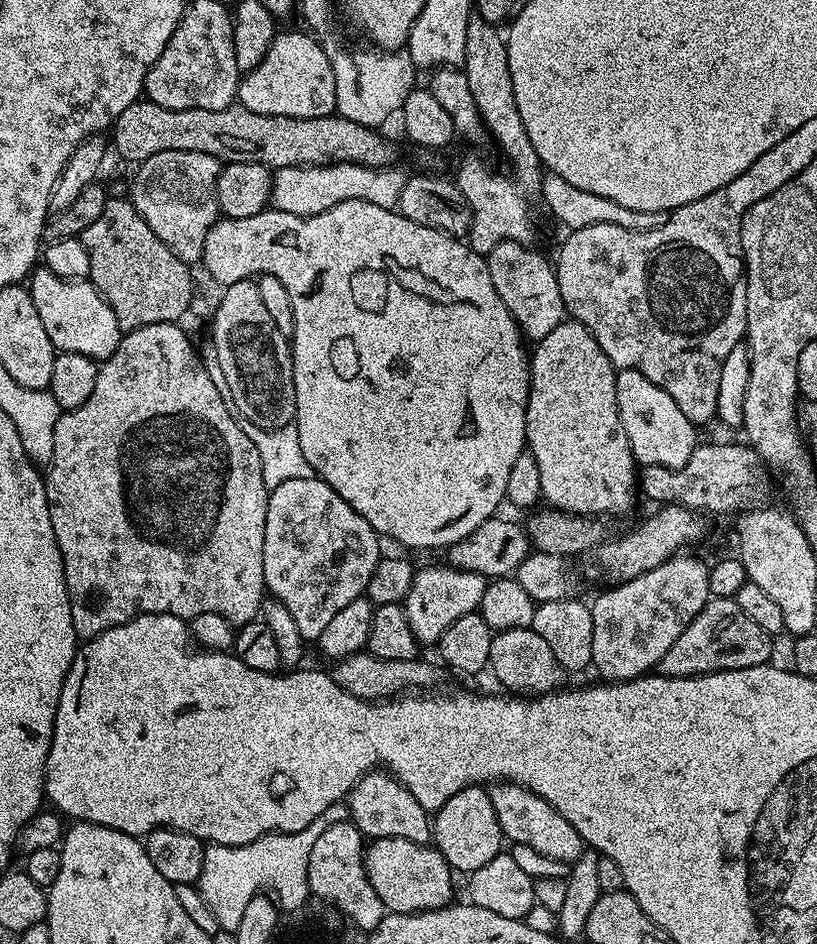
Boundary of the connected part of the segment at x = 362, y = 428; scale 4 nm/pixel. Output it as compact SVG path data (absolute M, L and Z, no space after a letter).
M347 200L346 202L338 202L338 206L330 206L330 210L322 210L322 214L314 214L313 216L286 214L282 210L269 206L263 212L254 214L250 218L217 219L215 226L206 234L202 257L203 264L205 270L220 283L220 286L233 284L241 278L259 278L262 276L278 278L278 282L282 282L282 286L286 286L286 291L290 293L290 306L294 306L294 322L296 323L290 337L290 347L292 349L294 386L296 387L296 418L294 423L298 430L298 442L302 446L302 454L306 454L306 462L310 462L313 473L326 481L334 490L334 494L338 494L346 503L354 506L354 510L358 510L358 514L362 514L362 518L366 518L366 522L370 522L370 526L377 534L384 538L389 536L390 539L397 540L398 543L405 544L408 548L440 548L440 550L446 550L454 542L462 542L462 538L474 534L474 530L478 530L478 526L482 526L482 522L486 522L501 511L500 504L505 503L504 495L506 494L506 482L510 475L510 469L514 467L516 459L526 451L524 411L528 405L532 370L530 352L526 347L520 326L510 314L510 310L506 310L502 298L498 298L498 294L494 290L494 282L490 282L487 259L481 253L473 250L463 239L447 236L445 232L438 230L430 230L430 226L418 226L418 222L410 222L410 218L400 215L399 211L374 206L374 202Z

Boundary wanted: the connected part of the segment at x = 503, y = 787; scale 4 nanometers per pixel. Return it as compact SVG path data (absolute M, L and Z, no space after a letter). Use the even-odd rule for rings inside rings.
M496 782L488 788L488 797L494 802L494 814L498 814L498 822L502 825L505 841L512 844L530 846L538 850L538 854L546 854L546 858L554 858L558 862L571 865L586 849L584 839L570 826L550 802L546 802L538 794L534 794L521 784Z

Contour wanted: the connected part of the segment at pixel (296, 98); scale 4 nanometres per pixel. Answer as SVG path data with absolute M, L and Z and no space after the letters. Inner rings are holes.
M281 31L270 50L266 50L266 58L241 75L238 102L246 106L246 110L290 118L322 118L336 112L336 87L330 58L324 44L316 41L315 35L304 32Z

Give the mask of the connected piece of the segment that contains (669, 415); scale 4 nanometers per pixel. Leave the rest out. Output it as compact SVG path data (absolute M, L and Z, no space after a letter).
M621 368L616 374L616 397L622 426L637 465L681 468L688 461L698 443L697 425L692 424L682 410L678 410L678 402L674 402L662 386L654 386L654 382L638 374L638 370Z

